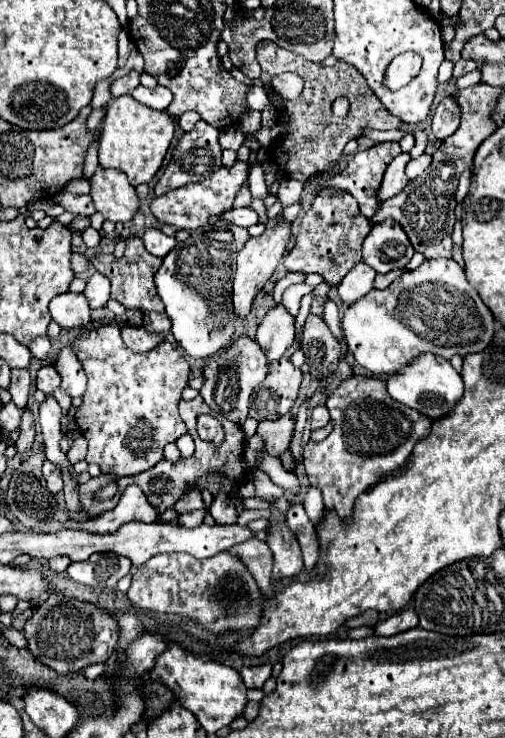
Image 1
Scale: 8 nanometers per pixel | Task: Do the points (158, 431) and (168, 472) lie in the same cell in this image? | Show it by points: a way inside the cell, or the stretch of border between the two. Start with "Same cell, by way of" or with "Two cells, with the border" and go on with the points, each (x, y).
Two cells, with the border (118, 476), (124, 477), (138, 475), (139, 473), (152, 469), (159, 461), (164, 460)

